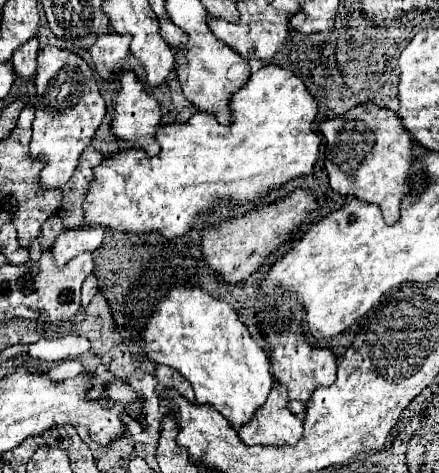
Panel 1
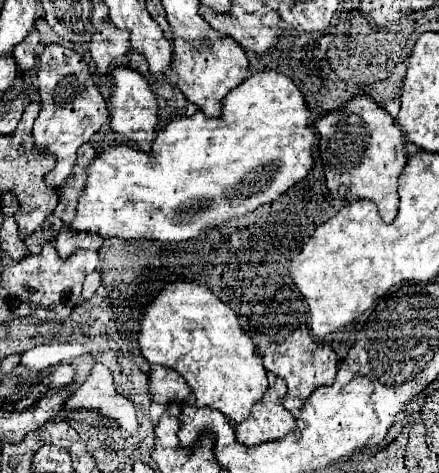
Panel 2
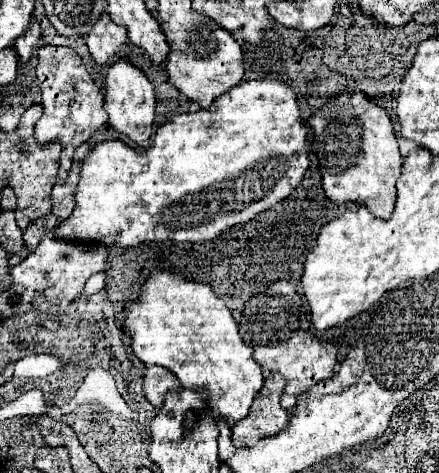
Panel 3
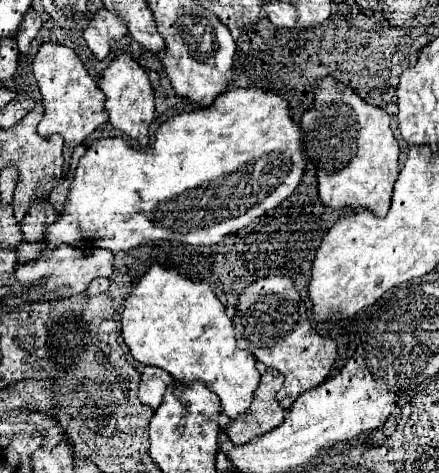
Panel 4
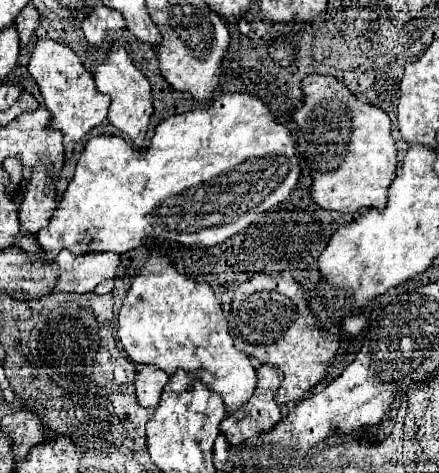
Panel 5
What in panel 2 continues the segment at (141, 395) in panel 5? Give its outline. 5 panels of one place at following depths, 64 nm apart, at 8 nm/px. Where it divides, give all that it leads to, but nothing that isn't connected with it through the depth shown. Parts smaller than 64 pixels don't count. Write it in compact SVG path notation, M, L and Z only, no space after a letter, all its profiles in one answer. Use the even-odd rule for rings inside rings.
M152 366L150 394L152 394L152 400L162 404L166 404L166 400L188 402L192 398L192 390L188 388L188 384L184 384L184 378L178 372L172 372L170 368L164 368L164 366Z

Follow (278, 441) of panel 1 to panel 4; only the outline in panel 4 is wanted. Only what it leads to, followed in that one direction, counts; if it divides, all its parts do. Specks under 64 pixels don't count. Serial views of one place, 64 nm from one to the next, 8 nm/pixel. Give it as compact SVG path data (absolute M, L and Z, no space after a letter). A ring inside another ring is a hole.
M268 368L262 374L260 386L254 392L254 400L244 416L238 416L226 426L226 434L234 444L248 444L250 440L270 432L284 422L284 410L280 408L276 394L282 388L284 376L278 370Z

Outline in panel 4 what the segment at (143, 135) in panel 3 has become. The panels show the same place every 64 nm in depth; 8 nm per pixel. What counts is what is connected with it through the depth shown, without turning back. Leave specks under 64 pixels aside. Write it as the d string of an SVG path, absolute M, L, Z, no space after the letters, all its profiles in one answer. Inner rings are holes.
M122 52L102 72L98 86L106 94L106 112L110 116L110 124L146 148L150 140L150 124L154 118L154 92L148 74L128 54Z

